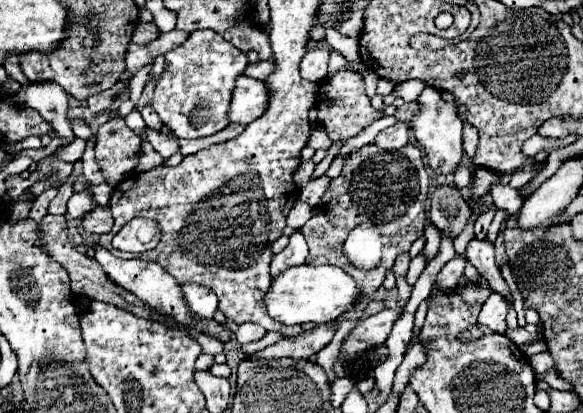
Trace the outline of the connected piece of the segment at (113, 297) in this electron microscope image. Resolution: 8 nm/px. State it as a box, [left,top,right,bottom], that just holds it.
[41,215,159,319]

